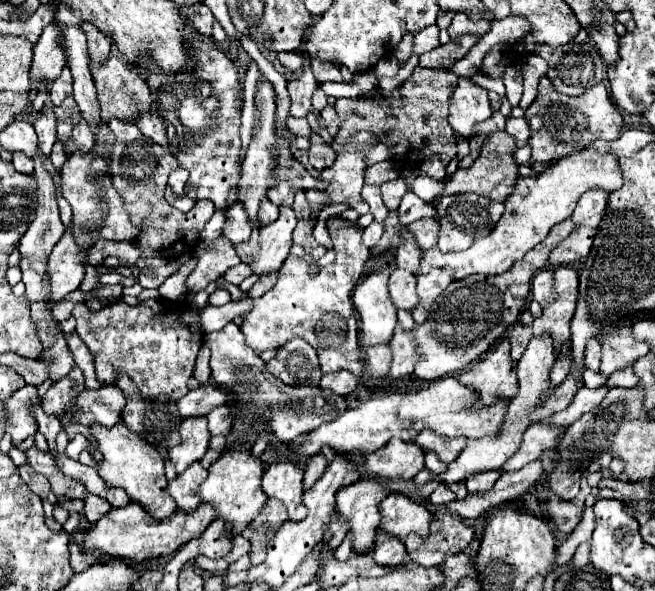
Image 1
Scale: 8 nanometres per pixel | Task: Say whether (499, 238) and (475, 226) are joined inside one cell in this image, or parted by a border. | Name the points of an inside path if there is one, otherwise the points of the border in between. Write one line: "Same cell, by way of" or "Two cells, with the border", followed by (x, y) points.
Two cells, with the border (437, 246), (442, 253), (469, 249), (477, 238), (485, 237), (494, 230), (497, 222), (500, 221), (504, 214), (504, 202)

